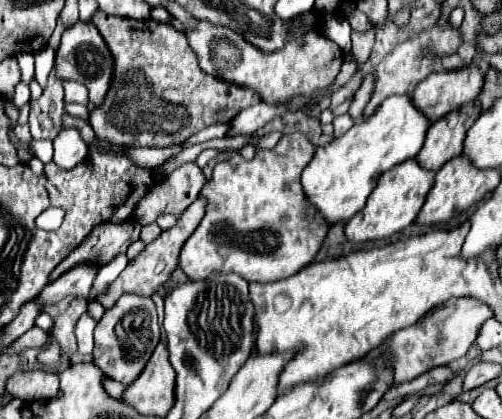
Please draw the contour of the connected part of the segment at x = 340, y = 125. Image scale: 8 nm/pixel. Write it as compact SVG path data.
M344 113L344 115L334 117L332 125L334 125L334 137L340 137L340 135L344 135L354 125L354 119L348 113Z

